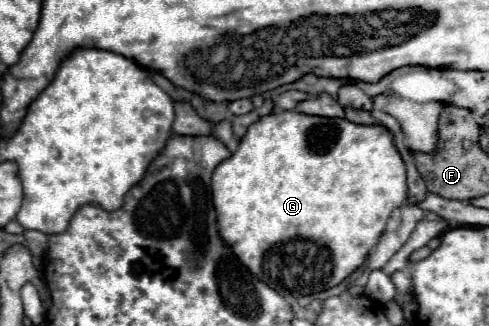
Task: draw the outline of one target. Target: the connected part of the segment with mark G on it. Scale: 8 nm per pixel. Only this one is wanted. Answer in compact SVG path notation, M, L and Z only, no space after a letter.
M296 109L292 111L282 111L282 113L270 113L256 121L254 125L248 127L248 133L240 141L236 153L228 159L222 161L212 175L212 201L218 213L218 229L222 239L232 247L234 255L264 283L272 283L272 289L280 291L284 297L300 297L300 295L312 295L324 289L330 289L344 281L352 271L356 271L364 259L368 257L368 251L378 243L386 221L394 209L398 209L406 201L406 167L404 161L394 145L392 133L384 125L356 125L348 119L336 119L336 117L316 117L316 115L306 115Z

